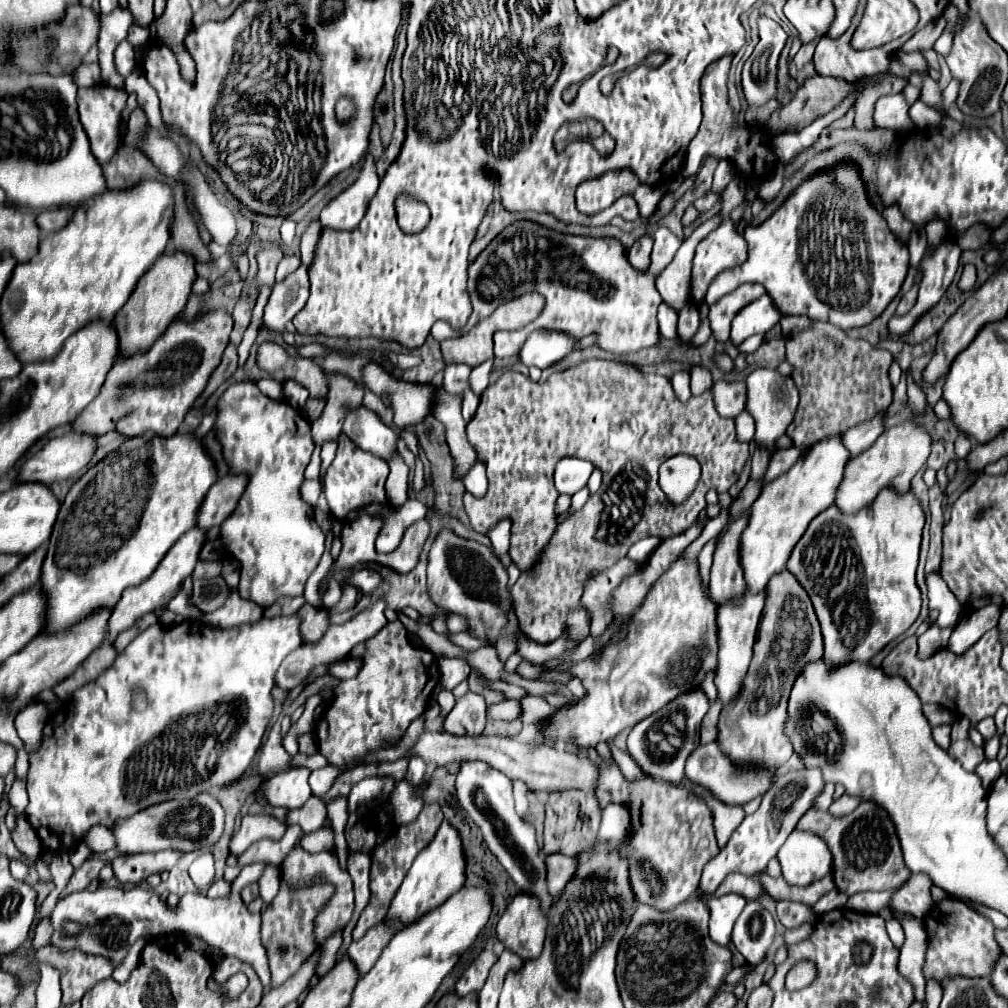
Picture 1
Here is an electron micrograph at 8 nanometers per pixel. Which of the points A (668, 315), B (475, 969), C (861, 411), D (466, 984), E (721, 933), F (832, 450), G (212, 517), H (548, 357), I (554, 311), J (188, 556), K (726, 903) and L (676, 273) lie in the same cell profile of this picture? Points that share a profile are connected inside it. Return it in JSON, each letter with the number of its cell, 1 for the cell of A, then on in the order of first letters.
{"A":1,"B":2,"C":3,"D":2,"E":4,"F":5,"G":6,"H":7,"I":8,"J":9,"K":4,"L":10}

